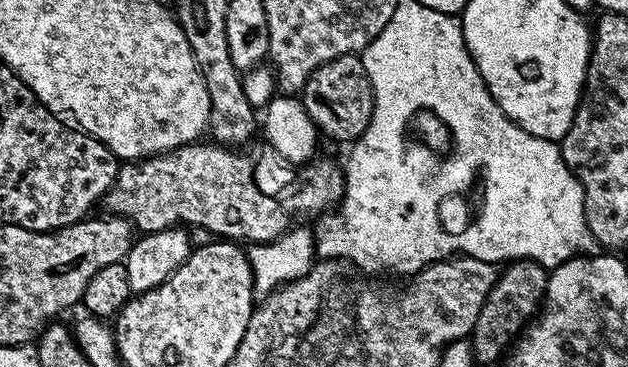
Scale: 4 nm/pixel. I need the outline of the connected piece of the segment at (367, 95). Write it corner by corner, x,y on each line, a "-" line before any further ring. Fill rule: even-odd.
358,55
333,58
333,62
325,62
325,66
317,66
317,70
313,70
313,74
303,88
301,99
303,109
307,111
309,118
315,123
315,127
326,139
328,136
331,140
347,140
346,142
354,142
359,139
361,134
365,134
375,105
371,79

